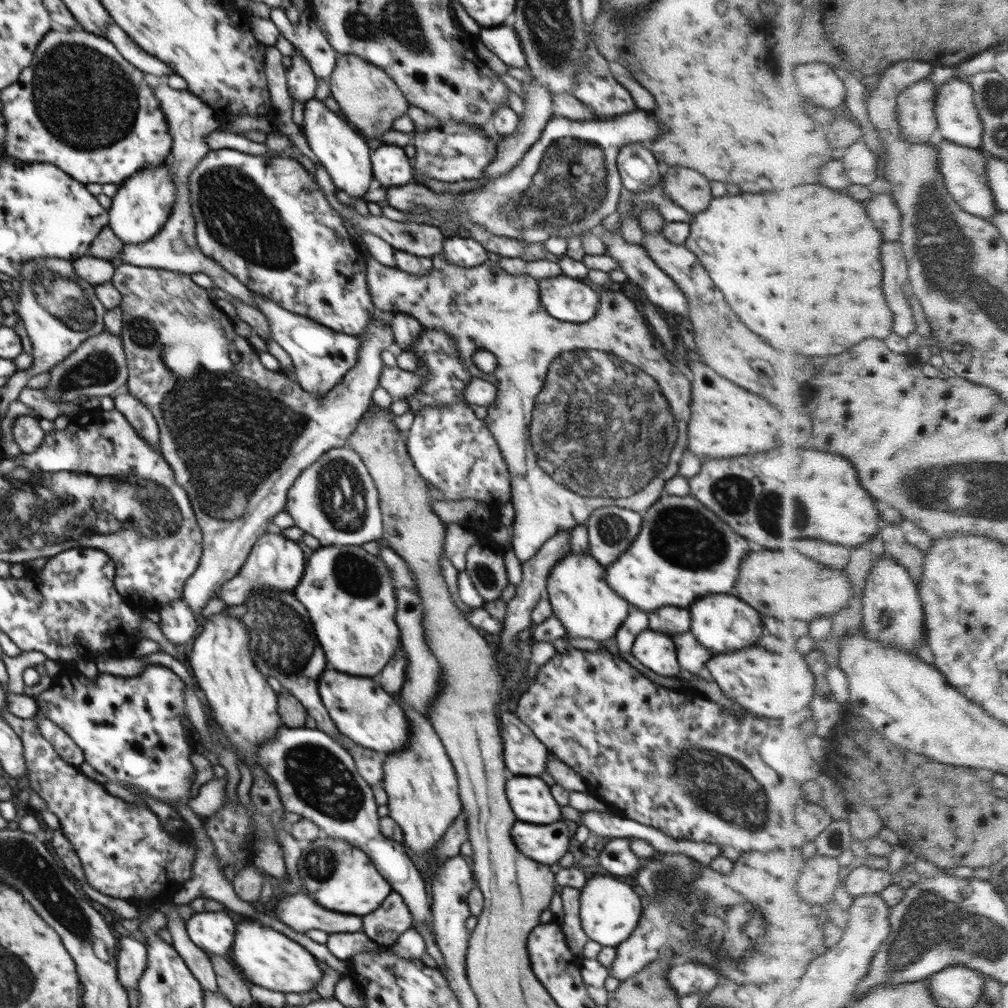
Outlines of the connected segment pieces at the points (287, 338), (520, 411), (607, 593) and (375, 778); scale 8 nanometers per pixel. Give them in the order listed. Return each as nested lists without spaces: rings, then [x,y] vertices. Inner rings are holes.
[[[252,293],[255,308],[260,310],[270,325],[271,338],[290,355],[296,380],[306,392],[320,392],[325,395],[355,365],[361,346],[360,337],[330,330],[305,316],[280,308],[261,294]]]
[[[441,253],[433,255],[433,267],[426,276],[408,275],[406,272],[396,271],[394,268],[385,266],[374,258],[367,261],[367,281],[372,297],[372,304],[378,313],[400,312],[416,317],[424,327],[441,328],[447,332],[453,341],[461,357],[461,363],[465,364],[467,371],[474,377],[489,381],[496,387],[496,400],[487,408],[485,423],[490,429],[494,440],[502,453],[503,459],[510,471],[511,478],[511,502],[515,510],[513,520],[513,537],[511,544],[518,560],[524,564],[533,558],[542,545],[550,540],[561,530],[573,529],[576,525],[585,524],[588,517],[596,508],[604,506],[617,506],[628,508],[634,512],[643,513],[650,508],[661,496],[665,484],[674,476],[678,475],[678,466],[682,460],[682,454],[688,447],[688,426],[691,414],[690,390],[691,382],[686,380],[686,375],[668,360],[667,349],[663,346],[660,338],[652,336],[652,330],[646,326],[646,320],[642,316],[640,306],[618,288],[602,289],[599,294],[598,311],[596,316],[588,322],[567,323],[548,315],[541,304],[539,282],[530,275],[512,275],[506,272],[496,261],[486,260],[478,266],[464,268],[454,266],[447,262]],[[481,350],[489,350],[498,359],[498,368],[494,374],[482,372],[473,361],[473,354]]]
[[[570,544],[570,550],[566,552],[565,557],[563,559],[560,559],[553,567],[552,570],[549,572],[548,575],[548,582],[547,582],[547,590],[546,595],[548,596],[548,599],[550,601],[551,607],[553,608],[553,615],[558,618],[560,622],[562,622],[563,626],[566,627],[566,636],[570,637],[576,637],[576,638],[587,638],[590,640],[597,640],[598,642],[601,642],[603,640],[609,640],[611,641],[614,639],[614,636],[616,634],[616,631],[618,630],[618,626],[624,622],[624,618],[626,618],[626,612],[628,612],[628,602],[626,600],[622,600],[620,596],[616,596],[616,592],[610,588],[610,585],[606,582],[606,568],[603,567],[591,554],[591,552],[588,550],[585,553],[576,554],[574,550],[571,549]]]
[[[346,735],[341,736],[343,743],[347,744],[346,750],[353,756],[356,768],[359,770],[360,776],[366,780],[371,787],[380,785],[384,788],[383,779],[383,760],[382,753],[364,748],[350,740]]]

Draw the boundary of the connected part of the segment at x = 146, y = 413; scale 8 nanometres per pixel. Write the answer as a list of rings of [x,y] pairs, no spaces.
[[[130,393],[114,398],[115,408],[119,410],[131,427],[144,439],[148,440],[154,451],[161,452],[159,426],[153,414],[135,396]]]

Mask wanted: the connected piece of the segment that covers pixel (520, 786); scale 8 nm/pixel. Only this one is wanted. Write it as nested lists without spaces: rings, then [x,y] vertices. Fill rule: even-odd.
[[[512,776],[506,782],[505,794],[517,820],[530,824],[552,824],[560,820],[560,806],[552,798],[546,782],[536,776]]]

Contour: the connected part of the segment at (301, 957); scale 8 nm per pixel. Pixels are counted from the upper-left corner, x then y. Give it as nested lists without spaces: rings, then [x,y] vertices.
[[[242,920],[234,929],[234,942],[230,957],[234,968],[238,969],[250,985],[257,984],[278,990],[278,992],[309,992],[322,980],[323,970],[304,946],[277,932],[271,927],[263,926],[258,920]]]

